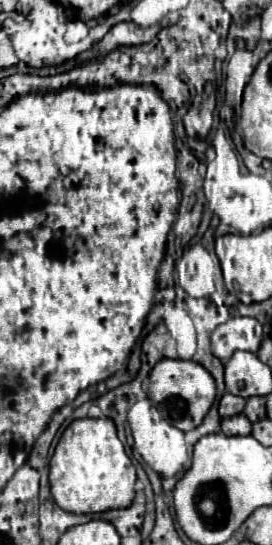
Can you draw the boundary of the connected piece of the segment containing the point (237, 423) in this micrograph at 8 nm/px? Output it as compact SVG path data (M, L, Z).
M245 414L223 418L221 420L221 430L227 436L247 436L247 434L251 434L251 422L247 420Z

